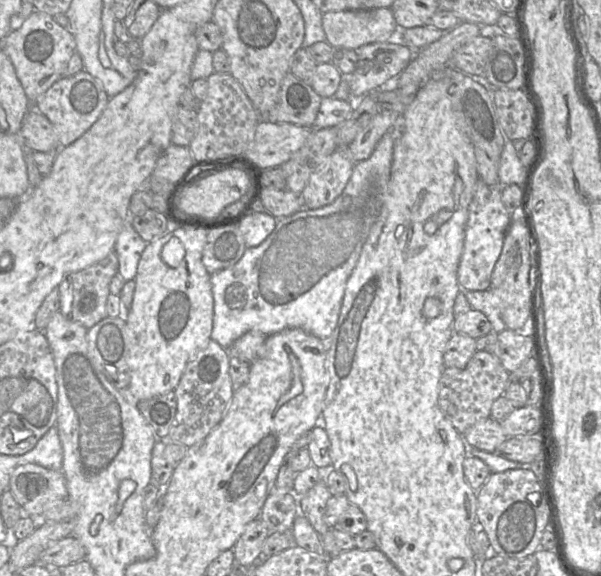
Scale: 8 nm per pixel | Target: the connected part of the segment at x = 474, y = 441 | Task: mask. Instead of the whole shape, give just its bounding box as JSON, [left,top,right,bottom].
[463,418,508,452]

